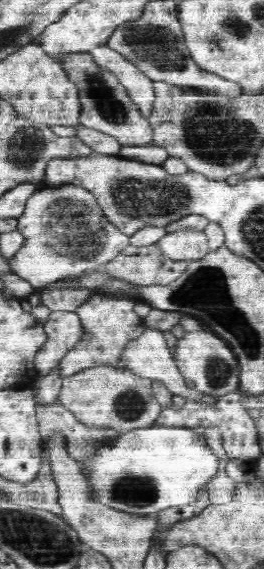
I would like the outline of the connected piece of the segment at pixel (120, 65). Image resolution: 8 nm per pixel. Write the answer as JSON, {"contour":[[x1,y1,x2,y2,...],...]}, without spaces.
{"contour":[[109,44,96,45,89,54,98,68,113,74,113,77,127,88,129,97,140,107,141,113,148,118,155,109,153,78,147,76,141,68,129,61,124,54,111,48]]}

